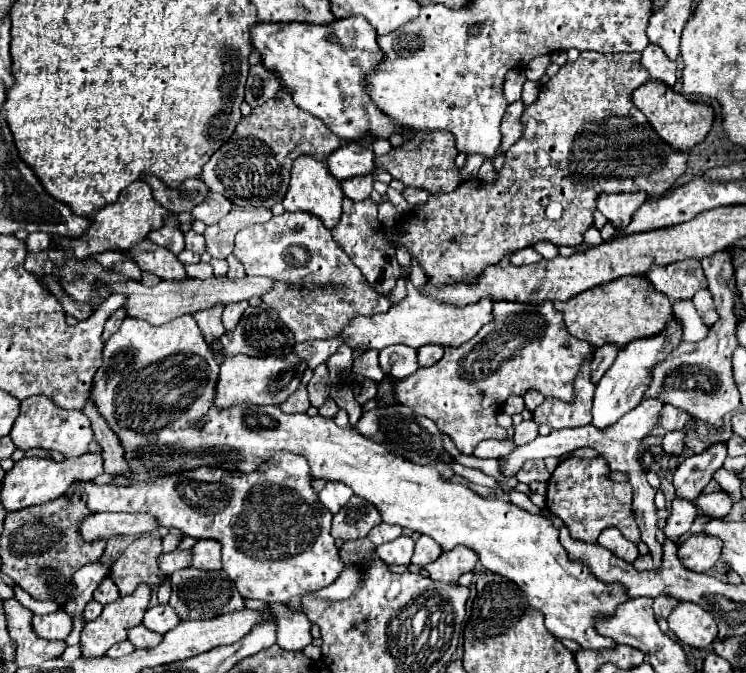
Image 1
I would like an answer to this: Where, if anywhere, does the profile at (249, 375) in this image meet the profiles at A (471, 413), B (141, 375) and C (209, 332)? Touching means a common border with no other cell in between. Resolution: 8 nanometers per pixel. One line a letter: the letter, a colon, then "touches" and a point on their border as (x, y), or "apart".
A: apart
B: touches (238, 404)
C: apart

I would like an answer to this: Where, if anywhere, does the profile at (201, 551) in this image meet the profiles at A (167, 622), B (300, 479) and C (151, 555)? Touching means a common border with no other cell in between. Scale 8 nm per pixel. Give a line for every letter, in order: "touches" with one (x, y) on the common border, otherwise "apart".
A: apart
B: touches (219, 544)
C: apart

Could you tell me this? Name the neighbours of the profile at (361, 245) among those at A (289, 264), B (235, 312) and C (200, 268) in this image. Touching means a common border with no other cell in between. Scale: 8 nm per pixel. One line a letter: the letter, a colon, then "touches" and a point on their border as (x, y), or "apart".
A: touches (356, 265)
B: apart
C: apart

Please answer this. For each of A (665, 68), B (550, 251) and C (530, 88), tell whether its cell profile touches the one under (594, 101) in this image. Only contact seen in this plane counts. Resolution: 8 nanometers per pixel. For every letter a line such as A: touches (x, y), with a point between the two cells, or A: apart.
A: touches (644, 66)
B: touches (546, 241)
C: touches (536, 98)

